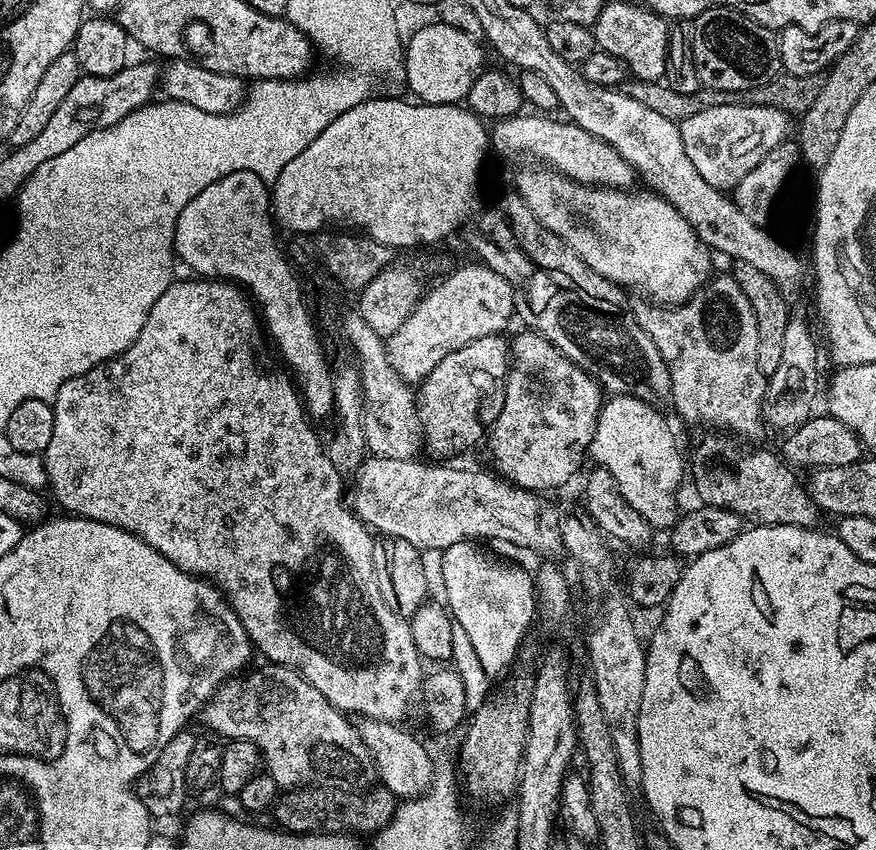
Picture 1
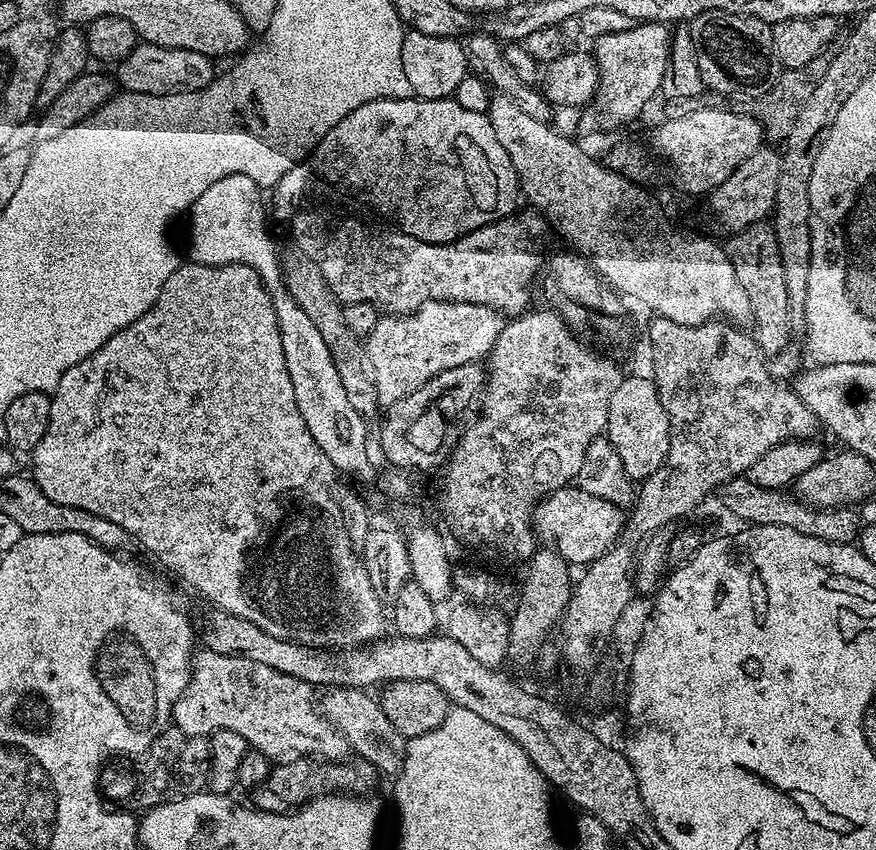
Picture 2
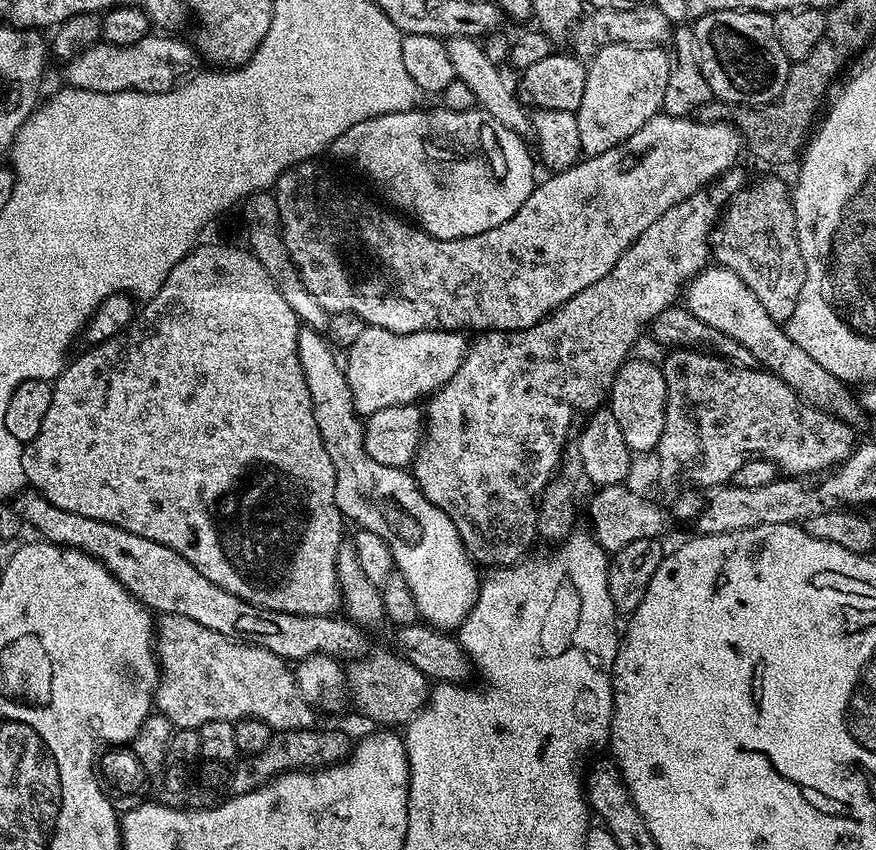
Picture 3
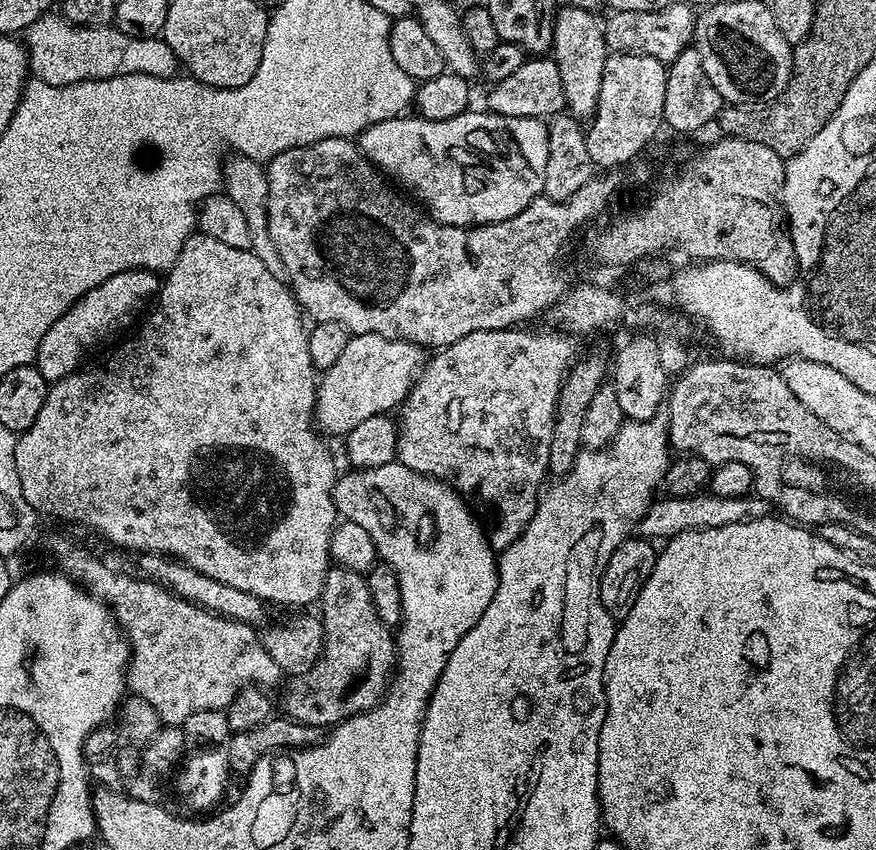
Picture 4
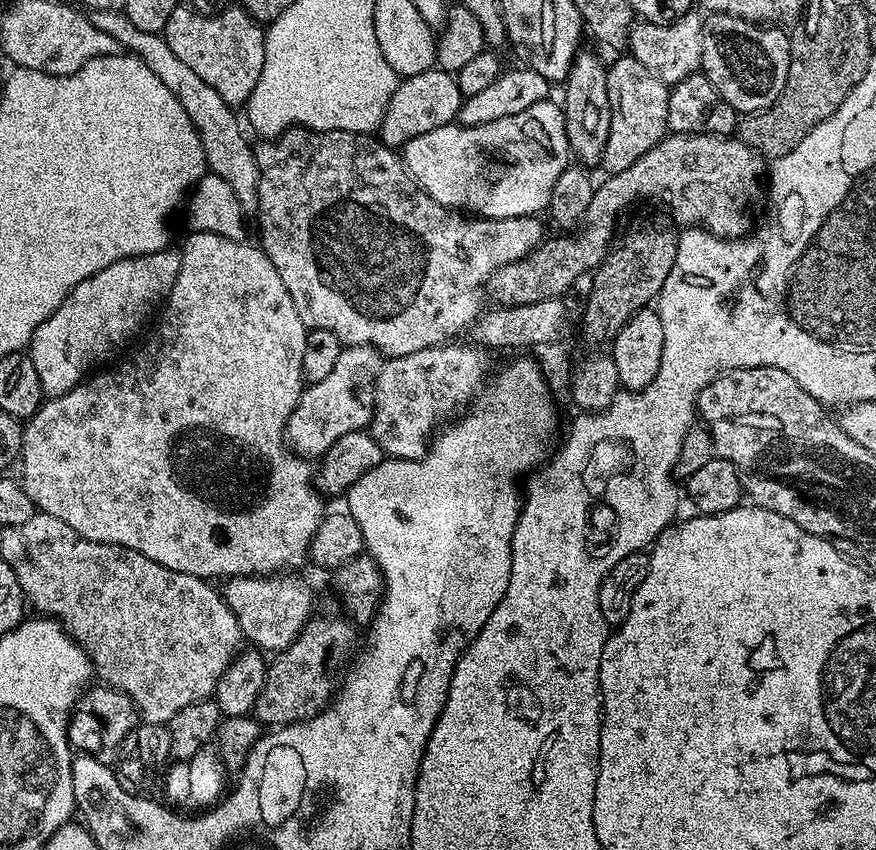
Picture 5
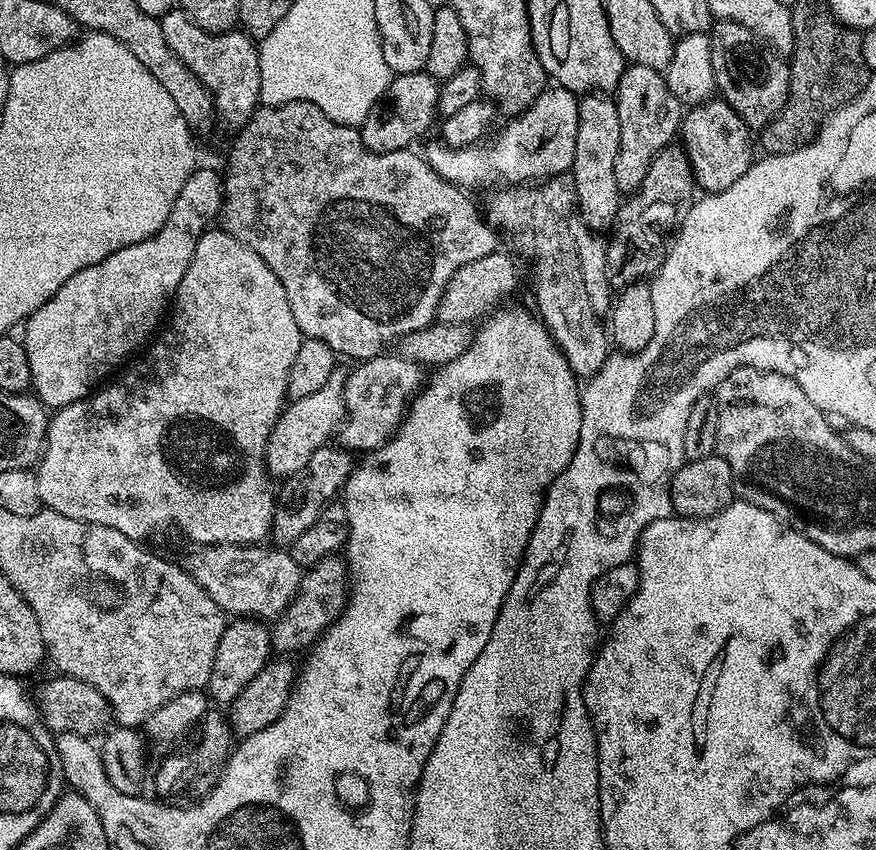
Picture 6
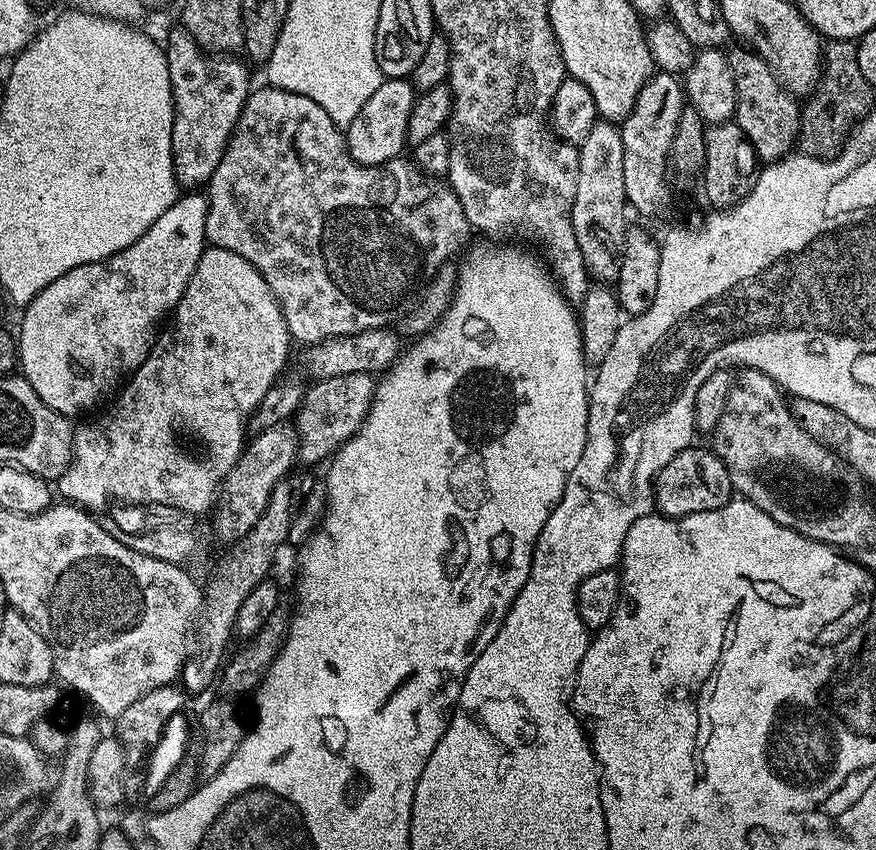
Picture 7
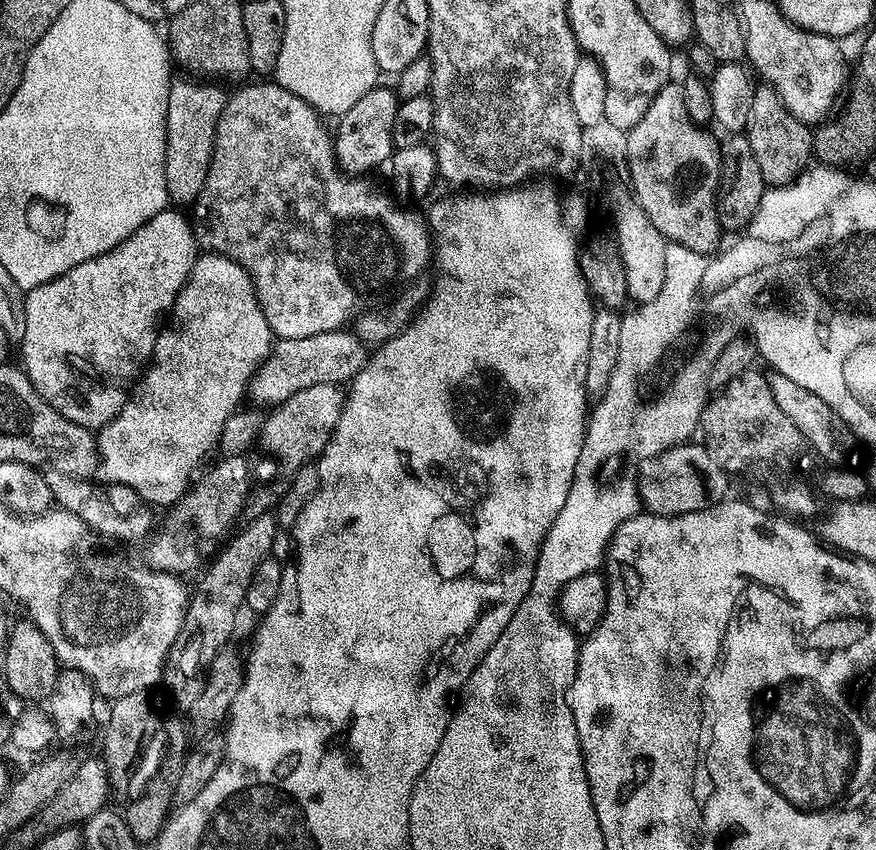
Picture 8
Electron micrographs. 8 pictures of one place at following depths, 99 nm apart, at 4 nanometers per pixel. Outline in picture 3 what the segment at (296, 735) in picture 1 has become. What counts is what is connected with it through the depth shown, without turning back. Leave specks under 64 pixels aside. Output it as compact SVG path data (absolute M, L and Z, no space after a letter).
M161 615L158 623L154 628L154 647L158 653L158 663L160 665L160 682L154 693L154 704L158 707L159 715L165 716L173 726L177 728L201 728L206 722L214 722L215 720L260 720L268 728L276 732L299 732L302 728L312 728L312 712L314 713L313 705L305 702L300 691L296 688L296 678L293 669L290 667L289 661L282 659L280 656L274 655L270 650L266 650L257 644L245 644L239 640L231 640L222 634L218 634L214 630L206 630L206 626L202 626L198 622L194 622L185 616L166 616Z

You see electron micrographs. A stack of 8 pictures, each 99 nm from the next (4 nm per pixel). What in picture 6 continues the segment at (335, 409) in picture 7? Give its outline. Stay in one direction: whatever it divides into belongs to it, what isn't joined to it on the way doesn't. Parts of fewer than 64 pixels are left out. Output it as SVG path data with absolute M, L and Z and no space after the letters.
M381 354L359 361L344 382L344 411L346 419L338 432L338 444L353 454L367 454L381 448L400 428L416 393L426 383L426 372L413 360L398 354Z

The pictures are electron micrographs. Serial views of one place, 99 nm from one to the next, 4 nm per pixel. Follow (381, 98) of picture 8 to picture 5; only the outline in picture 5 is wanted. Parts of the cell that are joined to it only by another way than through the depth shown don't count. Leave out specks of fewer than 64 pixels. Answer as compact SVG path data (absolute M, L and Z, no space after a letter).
M433 66L422 74L403 77L397 83L380 122L378 129L380 143L387 148L400 150L409 140L418 138L418 134L430 134L430 130L438 130L453 123L460 115L461 99L455 75L443 72L441 68Z

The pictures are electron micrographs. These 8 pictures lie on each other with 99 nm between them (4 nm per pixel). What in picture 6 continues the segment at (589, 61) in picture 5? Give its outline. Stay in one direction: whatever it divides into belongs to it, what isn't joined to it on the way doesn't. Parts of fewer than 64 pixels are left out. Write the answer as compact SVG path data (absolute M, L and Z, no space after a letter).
M593 92L579 97L578 138L574 142L574 162L570 175L574 185L574 200L578 205L579 219L587 228L600 234L611 229L616 211L622 203L622 193L614 178L614 162L620 145L620 123L616 101L611 95Z

